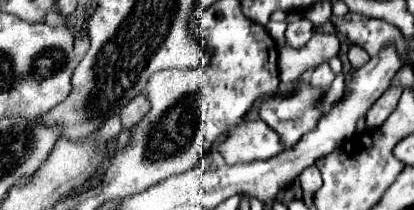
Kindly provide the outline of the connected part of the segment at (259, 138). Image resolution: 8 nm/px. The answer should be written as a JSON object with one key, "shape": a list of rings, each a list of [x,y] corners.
{"shape":[[[256,117],[230,129],[230,135],[218,145],[218,151],[228,165],[236,165],[272,159],[284,151],[284,145],[280,145],[278,133]]]}

